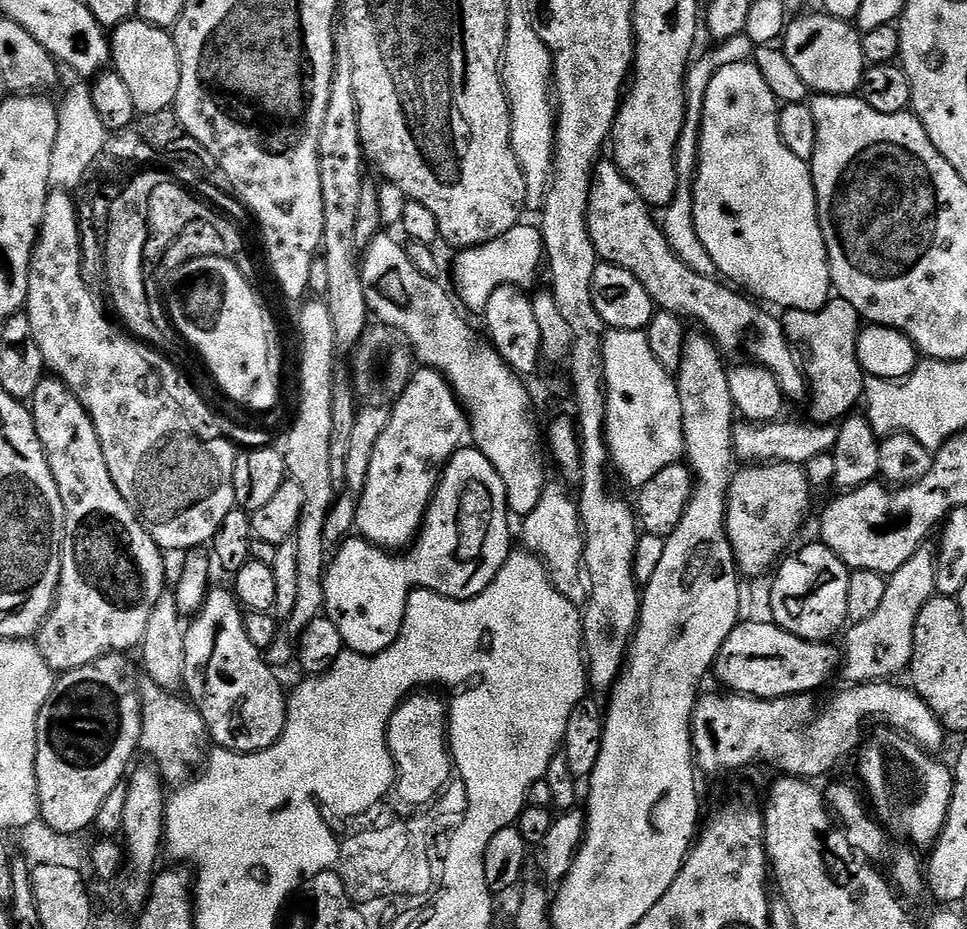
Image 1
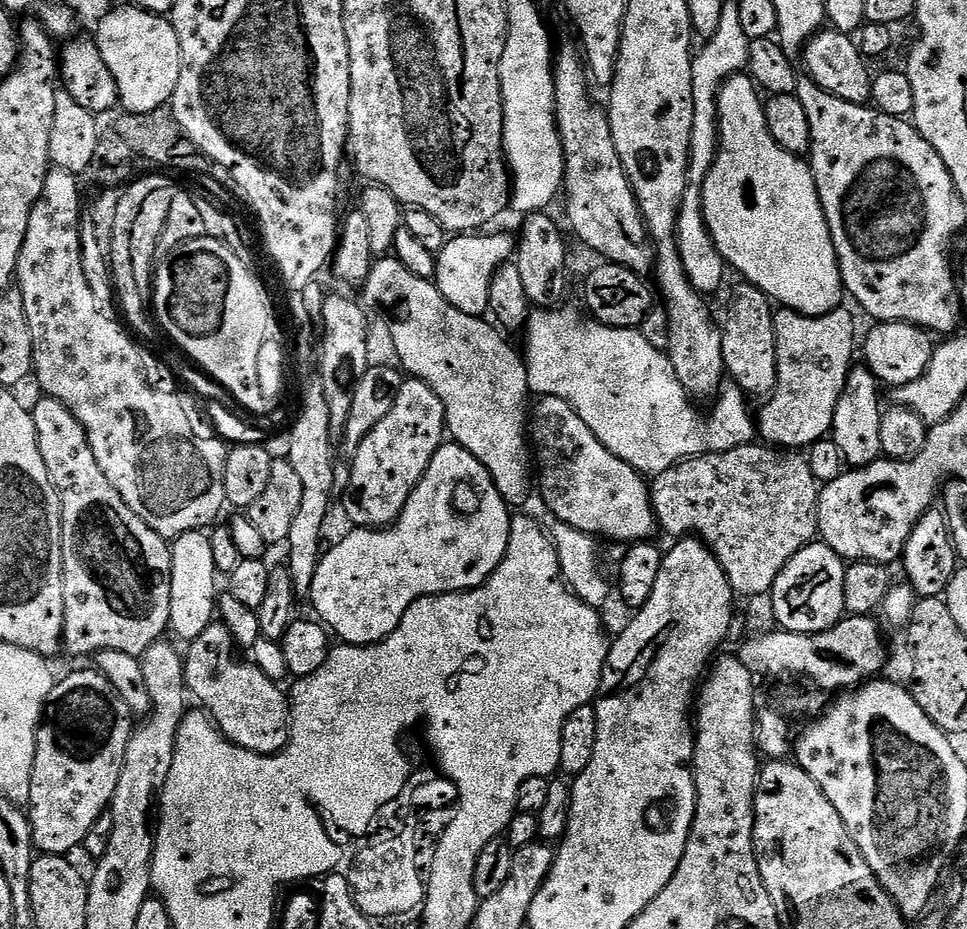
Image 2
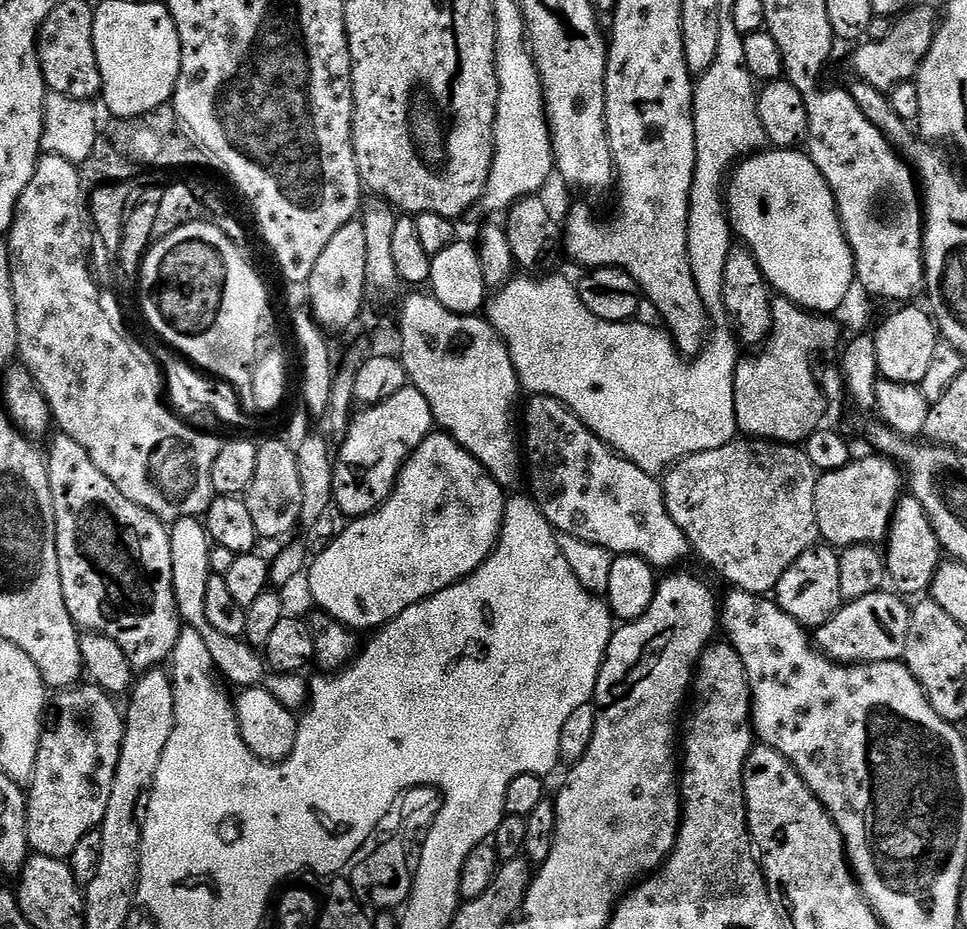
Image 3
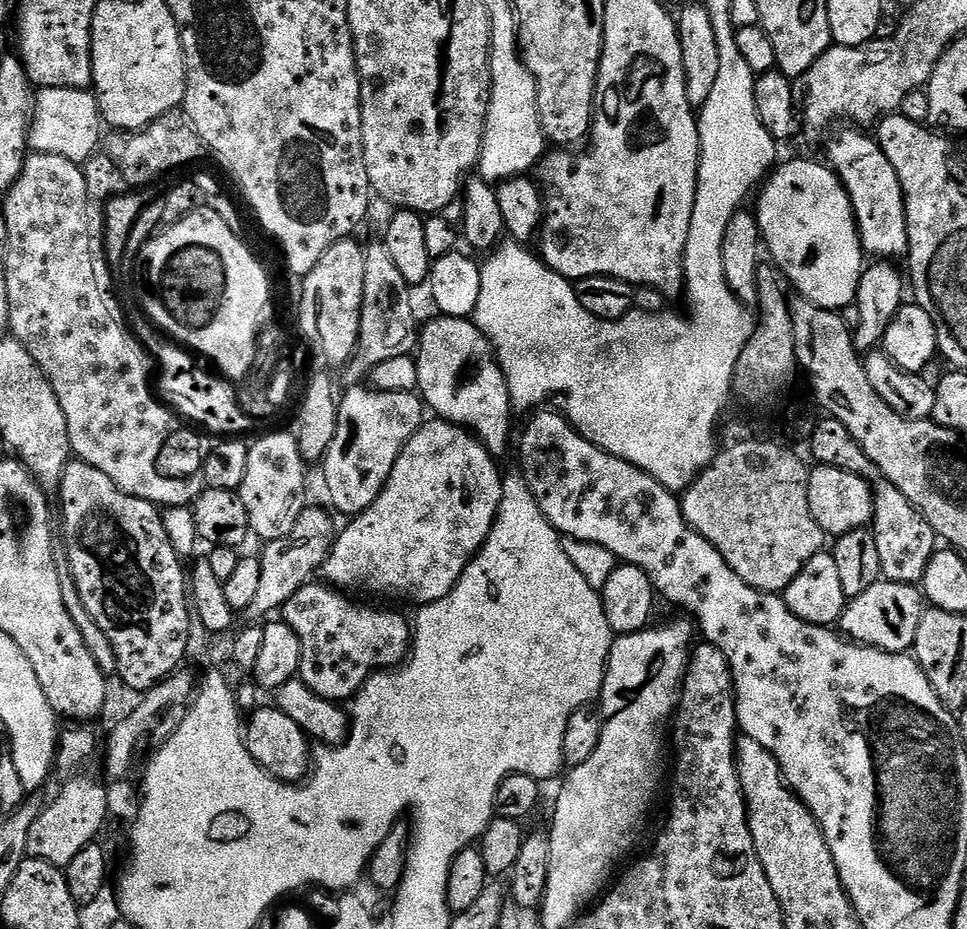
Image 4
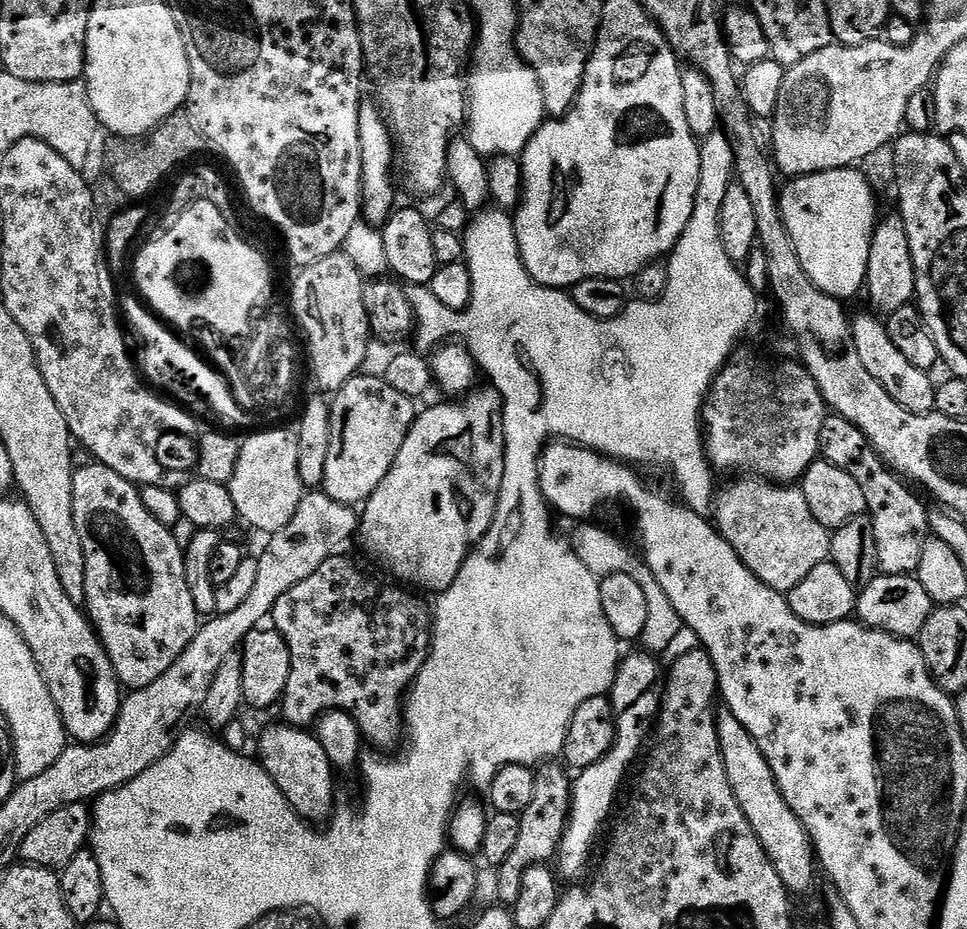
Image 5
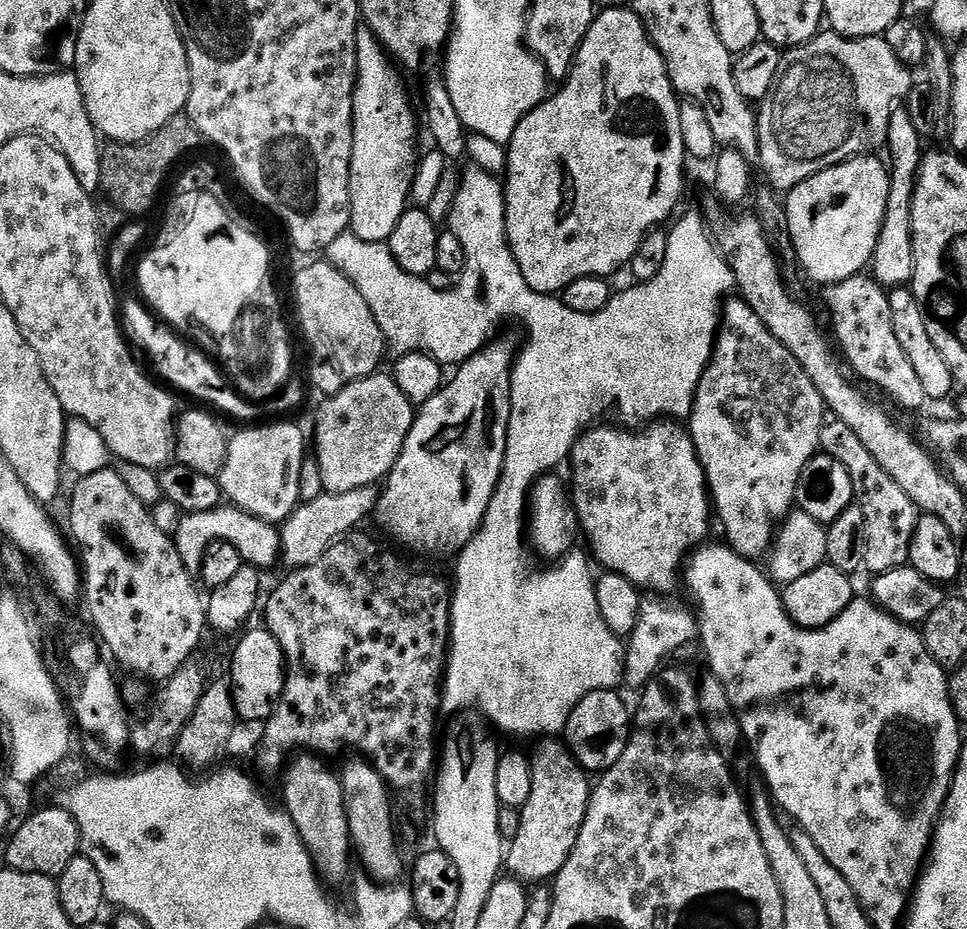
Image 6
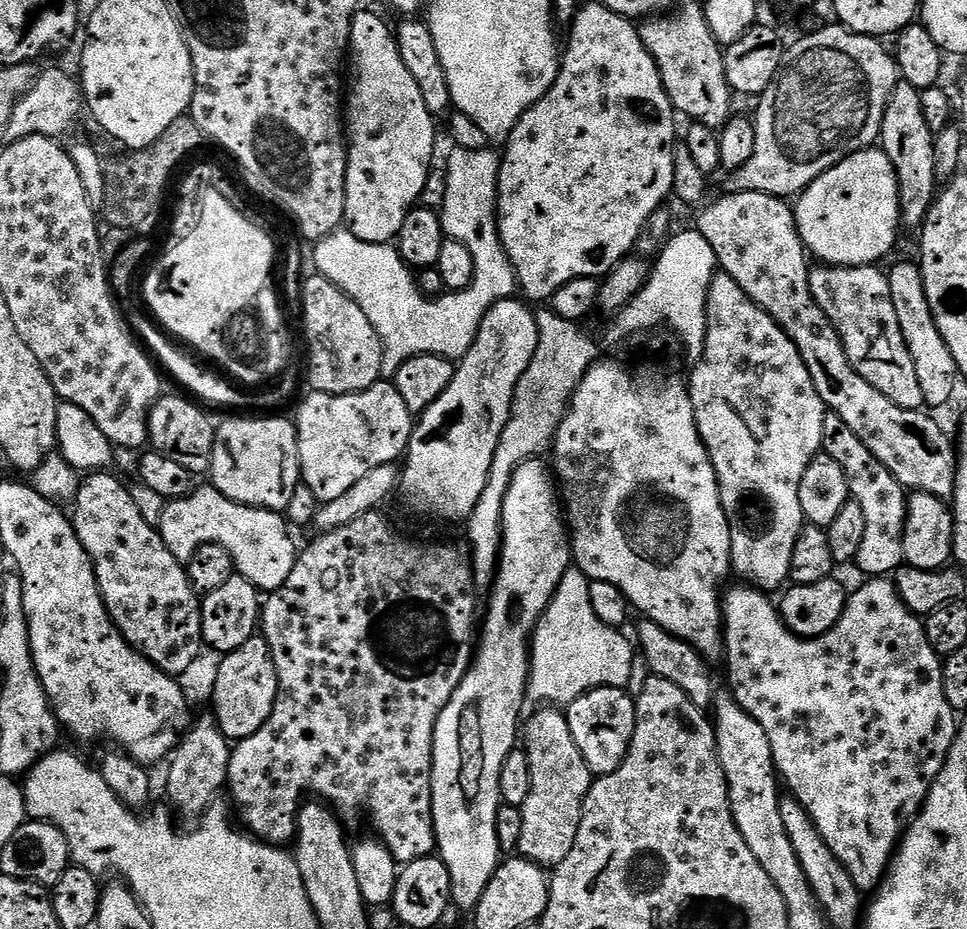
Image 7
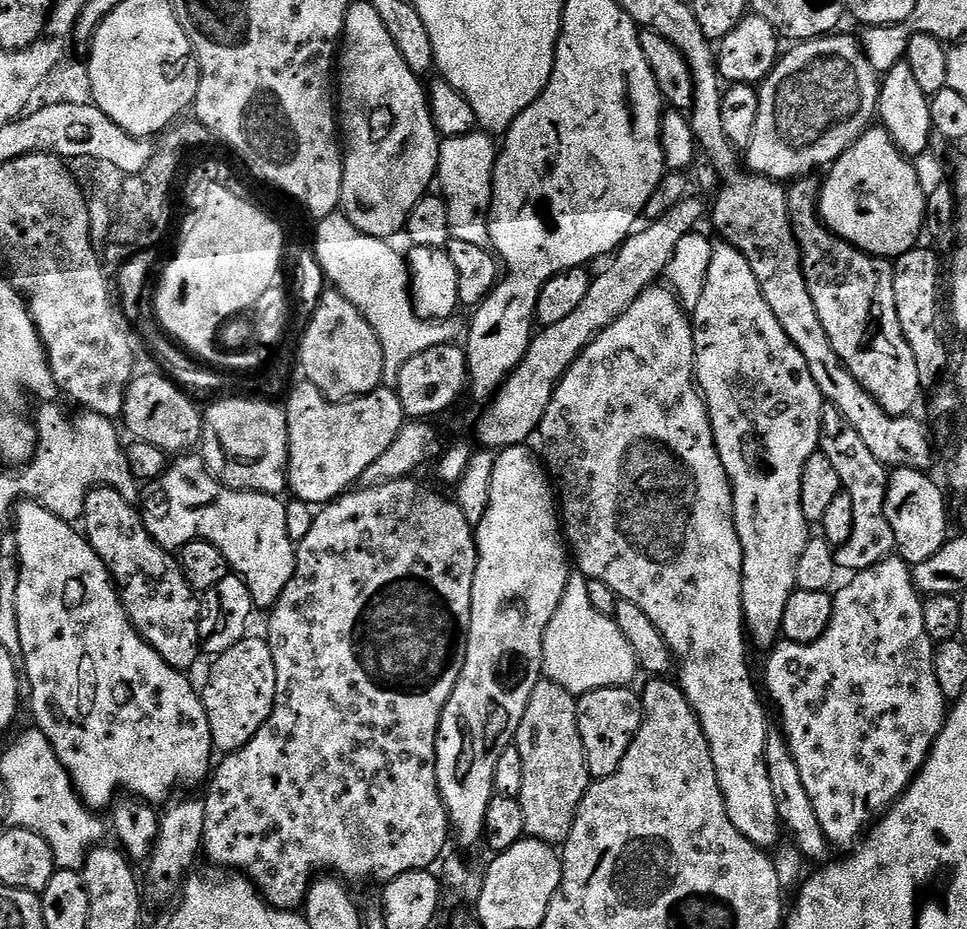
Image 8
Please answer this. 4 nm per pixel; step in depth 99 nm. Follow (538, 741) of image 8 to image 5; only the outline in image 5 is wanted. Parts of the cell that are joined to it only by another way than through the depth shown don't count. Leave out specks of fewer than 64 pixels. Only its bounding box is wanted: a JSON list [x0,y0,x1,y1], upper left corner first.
[496,762,573,908]

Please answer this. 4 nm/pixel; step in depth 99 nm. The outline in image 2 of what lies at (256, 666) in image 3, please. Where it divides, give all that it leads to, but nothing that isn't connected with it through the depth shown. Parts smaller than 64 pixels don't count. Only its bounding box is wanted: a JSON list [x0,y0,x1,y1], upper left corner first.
[169,531,220,642]

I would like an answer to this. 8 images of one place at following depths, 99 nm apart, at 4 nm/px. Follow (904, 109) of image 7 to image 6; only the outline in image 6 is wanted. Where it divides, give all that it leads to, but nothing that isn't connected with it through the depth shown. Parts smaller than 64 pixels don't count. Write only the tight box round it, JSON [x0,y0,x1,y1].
[870,107,925,290]

